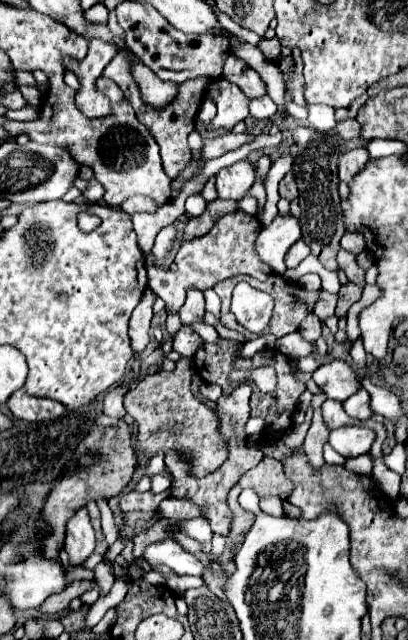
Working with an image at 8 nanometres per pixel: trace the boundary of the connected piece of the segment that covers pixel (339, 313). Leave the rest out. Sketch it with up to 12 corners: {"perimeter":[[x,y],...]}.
{"perimeter":[[355,284],[339,290],[335,316],[341,320],[347,310],[361,298]]}

